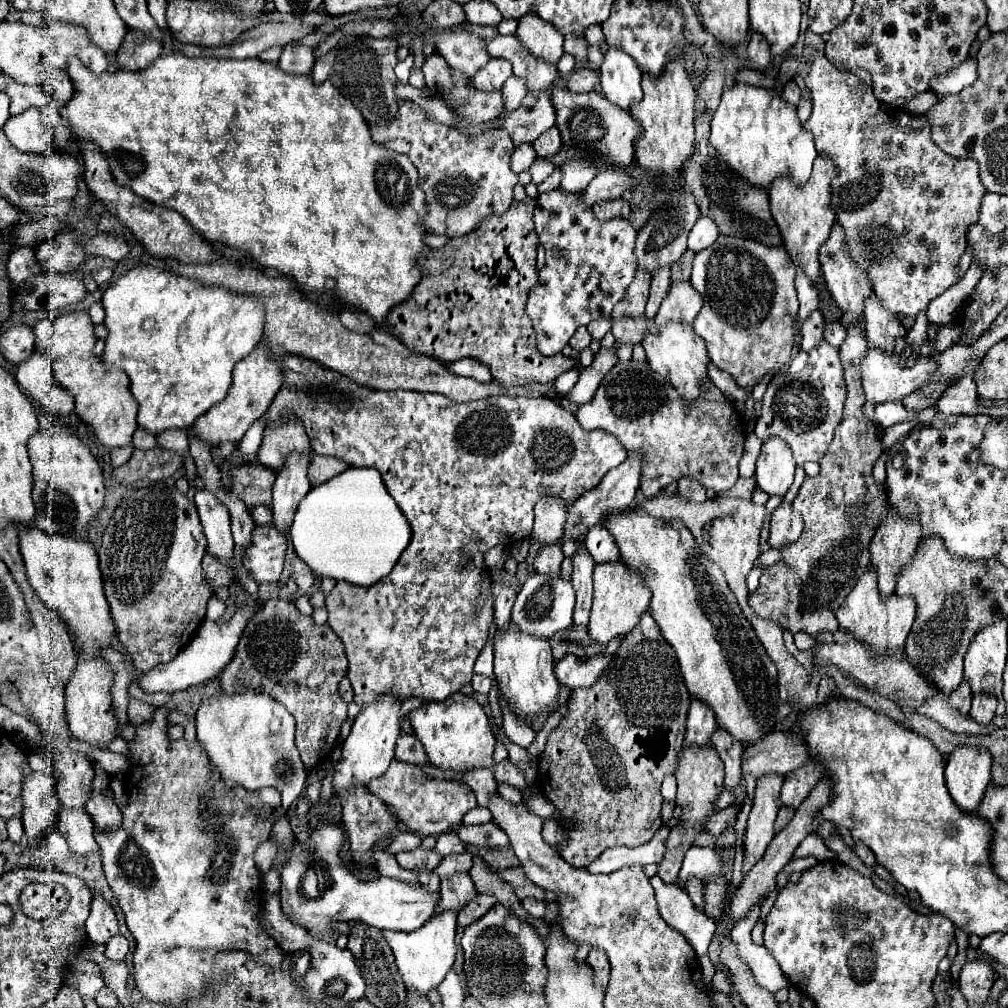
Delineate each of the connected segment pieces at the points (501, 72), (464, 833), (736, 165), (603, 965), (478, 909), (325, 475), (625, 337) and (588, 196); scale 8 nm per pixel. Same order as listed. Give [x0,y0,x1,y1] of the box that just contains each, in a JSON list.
[[472,58,512,92],[456,822,510,848],[710,82,818,190],[586,950,610,988],[458,894,496,928],[308,456,348,486],[612,320,658,344],[580,168,634,206]]

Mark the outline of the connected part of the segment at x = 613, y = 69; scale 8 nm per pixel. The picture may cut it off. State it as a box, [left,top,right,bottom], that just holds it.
[600,48,642,110]

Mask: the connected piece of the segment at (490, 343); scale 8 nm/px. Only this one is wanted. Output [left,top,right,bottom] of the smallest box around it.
[384,198,574,386]

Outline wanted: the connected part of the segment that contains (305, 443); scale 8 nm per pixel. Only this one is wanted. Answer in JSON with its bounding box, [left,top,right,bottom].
[258,420,310,472]

